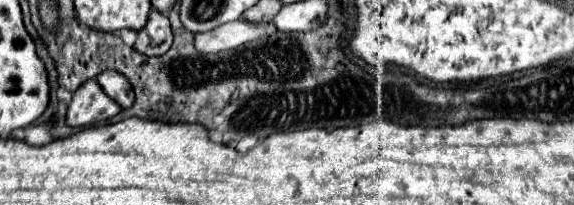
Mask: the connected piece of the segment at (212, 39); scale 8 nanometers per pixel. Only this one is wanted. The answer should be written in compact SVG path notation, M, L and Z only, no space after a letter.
M239 19L233 21L229 25L219 25L213 31L205 31L205 33L197 33L195 35L195 49L201 55L207 53L221 53L227 49L235 49L247 41L253 41L257 37L263 37L265 33L273 33L277 29L273 29L271 23L265 25L249 25L247 21Z

